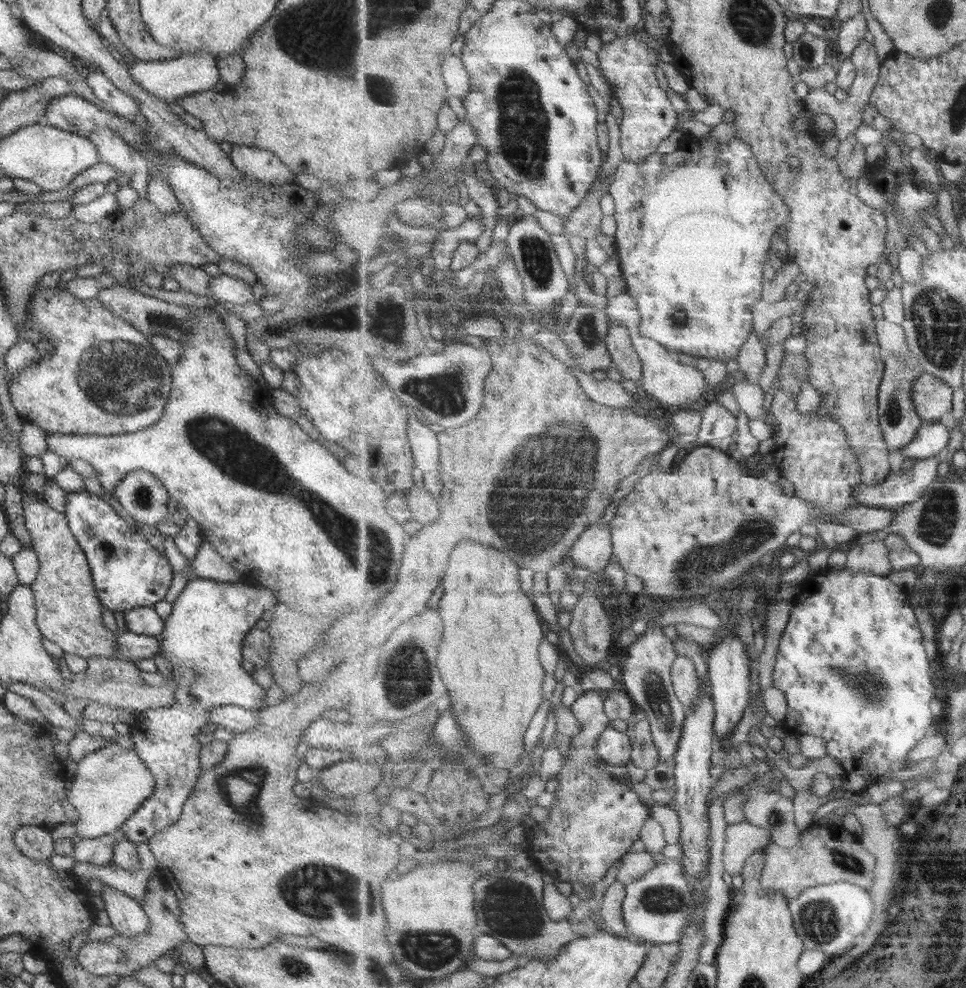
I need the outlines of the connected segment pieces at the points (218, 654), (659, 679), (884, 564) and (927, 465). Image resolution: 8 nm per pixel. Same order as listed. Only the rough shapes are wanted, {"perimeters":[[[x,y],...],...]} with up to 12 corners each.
{"perimeters":[[[195,578],[158,635],[174,703],[128,727],[153,792],[120,826],[147,843],[201,773],[209,708],[257,711],[244,636],[265,587]],[[647,628],[629,646],[623,685],[675,764],[687,708],[675,696],[675,642]],[[884,540],[846,551],[846,569],[887,576],[893,571]],[[943,454],[857,486],[864,506],[898,510],[923,497]]]}

